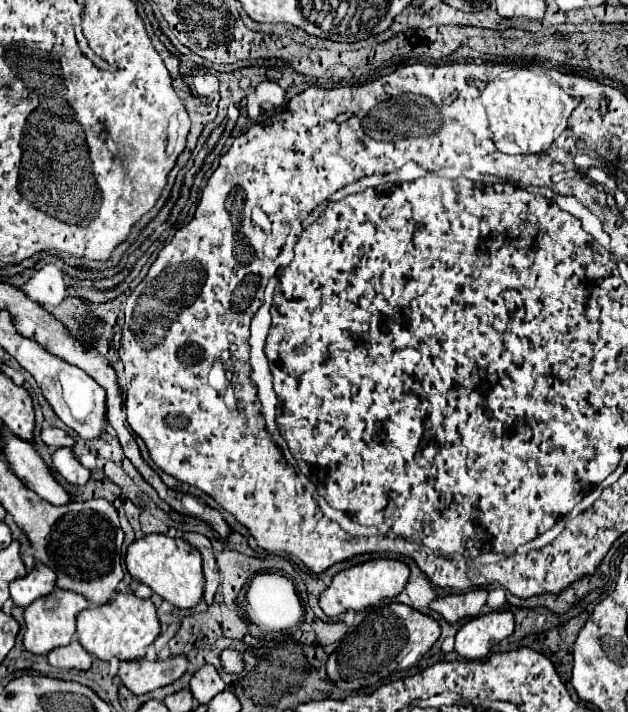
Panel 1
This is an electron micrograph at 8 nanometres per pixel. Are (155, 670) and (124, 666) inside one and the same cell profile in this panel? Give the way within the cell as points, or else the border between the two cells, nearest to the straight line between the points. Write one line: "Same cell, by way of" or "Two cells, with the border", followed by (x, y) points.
Same cell, by way of (139, 674)

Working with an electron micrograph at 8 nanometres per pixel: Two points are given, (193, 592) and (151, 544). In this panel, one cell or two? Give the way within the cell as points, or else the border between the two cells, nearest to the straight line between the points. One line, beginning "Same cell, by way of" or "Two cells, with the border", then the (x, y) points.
Same cell, by way of (161, 575)

